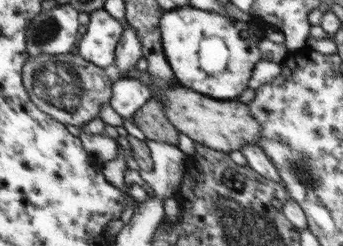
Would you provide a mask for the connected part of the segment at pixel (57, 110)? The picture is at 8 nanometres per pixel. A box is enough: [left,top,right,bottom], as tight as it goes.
[22,51,112,128]

